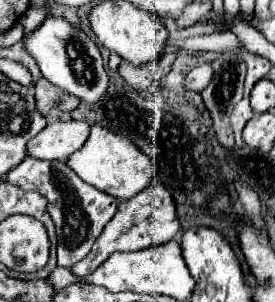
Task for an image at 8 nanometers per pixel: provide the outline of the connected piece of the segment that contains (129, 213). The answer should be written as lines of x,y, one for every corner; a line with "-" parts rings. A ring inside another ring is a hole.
157,181
155,185
149,185
147,189
137,193
133,199
119,205
115,217
105,225
103,233
97,237
91,253
77,265
73,265
71,271
79,277
89,275
115,251
139,251
153,245
161,245
163,241
175,239
179,231
181,223
177,221
177,207
173,205
173,193
169,193
169,189
165,189
165,185

